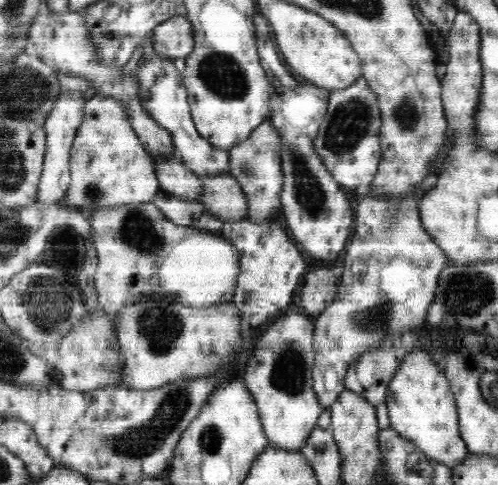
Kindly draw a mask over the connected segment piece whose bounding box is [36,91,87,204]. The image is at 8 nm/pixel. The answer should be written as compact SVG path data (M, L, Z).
M70 91L70 94L60 94L56 104L51 108L44 128L46 136L46 148L44 154L43 170L40 176L40 184L37 185L37 201L46 204L63 204L63 198L68 192L71 183L70 154L77 128L80 128L84 120L84 108L87 100L80 91Z

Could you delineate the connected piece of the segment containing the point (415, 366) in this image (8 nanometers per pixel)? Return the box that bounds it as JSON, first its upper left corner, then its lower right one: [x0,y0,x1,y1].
[385,348,470,468]

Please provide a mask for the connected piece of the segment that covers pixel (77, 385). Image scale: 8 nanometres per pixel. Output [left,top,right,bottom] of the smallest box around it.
[53,312,121,392]

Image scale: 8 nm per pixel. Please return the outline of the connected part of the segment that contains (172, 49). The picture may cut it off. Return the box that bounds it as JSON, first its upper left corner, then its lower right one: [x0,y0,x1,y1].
[153,15,193,58]

